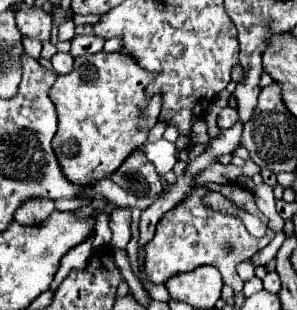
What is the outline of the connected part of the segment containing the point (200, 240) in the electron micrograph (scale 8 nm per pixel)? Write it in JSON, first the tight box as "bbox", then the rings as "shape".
{"bbox":[144,183,274,293],"shape":[[[210,183],[206,187],[198,187],[186,201],[182,201],[178,207],[170,209],[158,223],[156,227],[156,235],[154,239],[146,245],[146,263],[144,263],[144,271],[150,277],[150,281],[154,283],[164,283],[168,277],[176,275],[176,273],[184,273],[184,271],[192,271],[200,265],[214,265],[224,279],[224,285],[230,285],[234,289],[234,293],[242,291],[244,281],[238,277],[236,273],[236,265],[242,261],[248,261],[254,253],[258,253],[262,247],[266,247],[272,239],[274,239],[274,231],[268,229],[266,237],[256,239],[252,237],[244,223],[234,217],[234,215],[224,215],[216,209],[210,209],[202,199],[206,193],[216,191],[220,195],[224,195],[226,199],[230,199],[238,209],[256,215],[262,223],[268,223],[268,219],[258,211],[254,197],[248,189],[244,189],[238,183],[226,183],[226,185],[216,185]]]}

